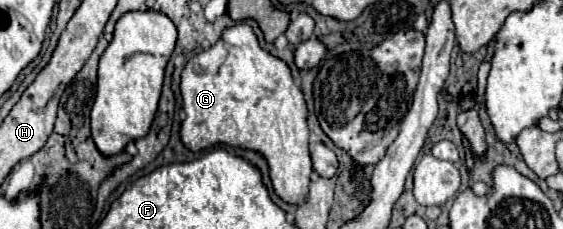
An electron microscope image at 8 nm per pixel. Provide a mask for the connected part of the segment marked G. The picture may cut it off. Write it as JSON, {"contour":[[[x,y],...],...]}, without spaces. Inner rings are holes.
{"contour":[[[249,24],[227,28],[215,46],[195,54],[185,64],[181,72],[181,98],[185,120],[179,134],[191,152],[219,144],[255,150],[269,164],[275,194],[295,206],[307,202],[309,176],[313,172],[307,150],[307,106],[291,78],[289,66],[259,46]]]}

